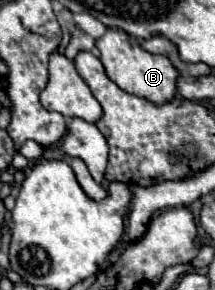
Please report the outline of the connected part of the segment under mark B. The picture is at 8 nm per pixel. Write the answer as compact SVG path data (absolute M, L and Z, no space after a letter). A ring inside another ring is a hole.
M110 28L102 38L98 38L96 48L100 50L100 62L104 64L108 78L116 82L124 92L146 98L156 106L162 106L176 98L176 80L180 74L166 56L156 56L142 50L136 42L132 42L132 36L116 28Z

